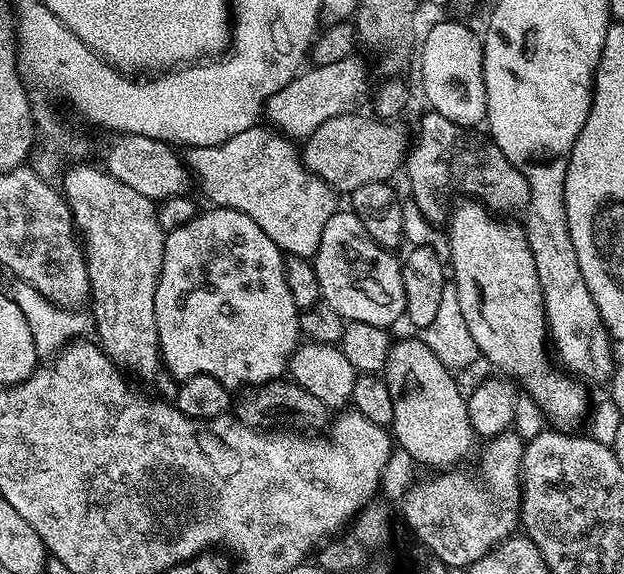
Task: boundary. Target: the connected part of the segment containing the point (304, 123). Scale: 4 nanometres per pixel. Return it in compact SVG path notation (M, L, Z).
M358 55L345 58L344 61L316 65L300 72L277 95L273 95L265 103L265 117L280 134L288 138L306 139L321 123L333 119L337 115L354 113L360 108L359 100L367 89L367 65Z

